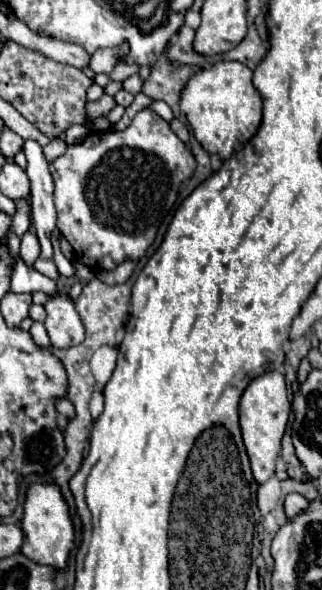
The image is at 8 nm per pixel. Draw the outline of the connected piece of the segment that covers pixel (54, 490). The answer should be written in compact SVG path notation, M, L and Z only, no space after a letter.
M30 483L24 501L24 517L22 517L24 545L22 553L28 559L44 565L52 565L54 569L64 569L68 561L68 553L74 545L74 529L72 519L68 515L68 505L62 497L62 491L56 483Z

